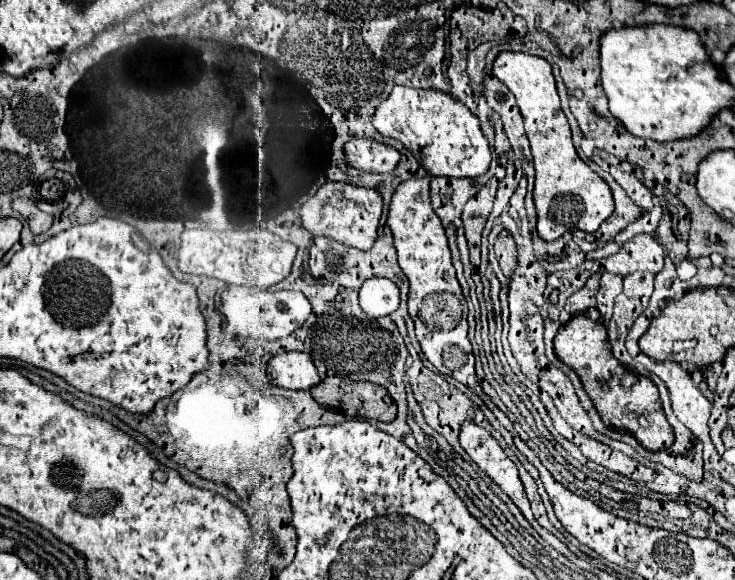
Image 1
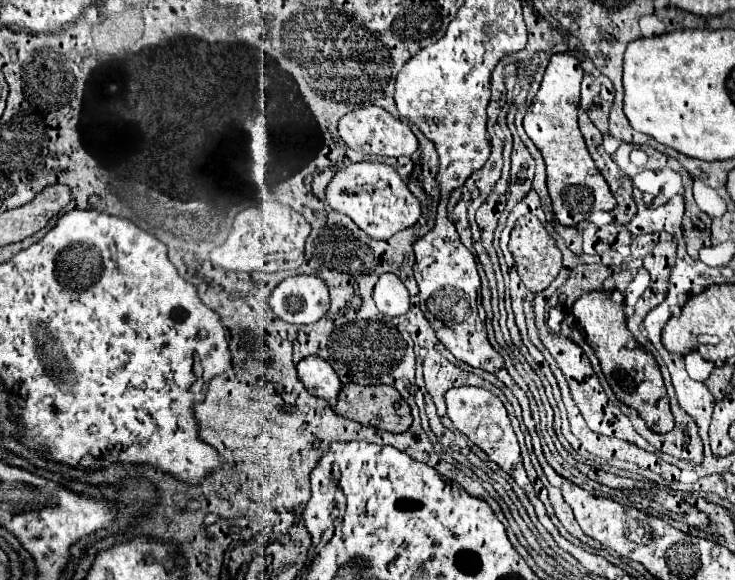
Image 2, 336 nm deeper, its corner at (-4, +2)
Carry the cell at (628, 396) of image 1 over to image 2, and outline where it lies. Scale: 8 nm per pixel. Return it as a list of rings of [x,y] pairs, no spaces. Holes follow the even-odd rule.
[[[584,293],[572,307],[572,313],[578,321],[578,327],[582,329],[586,343],[594,349],[604,377],[608,381],[608,385],[612,387],[612,391],[616,393],[616,397],[638,411],[638,415],[646,421],[646,425],[656,431],[656,433],[670,433],[674,429],[674,417],[670,413],[670,405],[668,405],[668,395],[662,383],[662,373],[658,363],[654,361],[652,353],[642,349],[632,335],[628,335],[626,329],[626,319],[624,319],[624,311],[622,305],[614,303],[610,299],[610,295],[606,293]]]

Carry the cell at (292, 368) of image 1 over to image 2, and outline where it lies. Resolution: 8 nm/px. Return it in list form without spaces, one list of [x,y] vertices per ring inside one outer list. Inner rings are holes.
[[[316,355],[304,357],[296,365],[296,369],[298,369],[298,379],[312,395],[322,397],[330,403],[336,401],[342,383],[340,383],[336,371],[324,359],[320,359]]]

